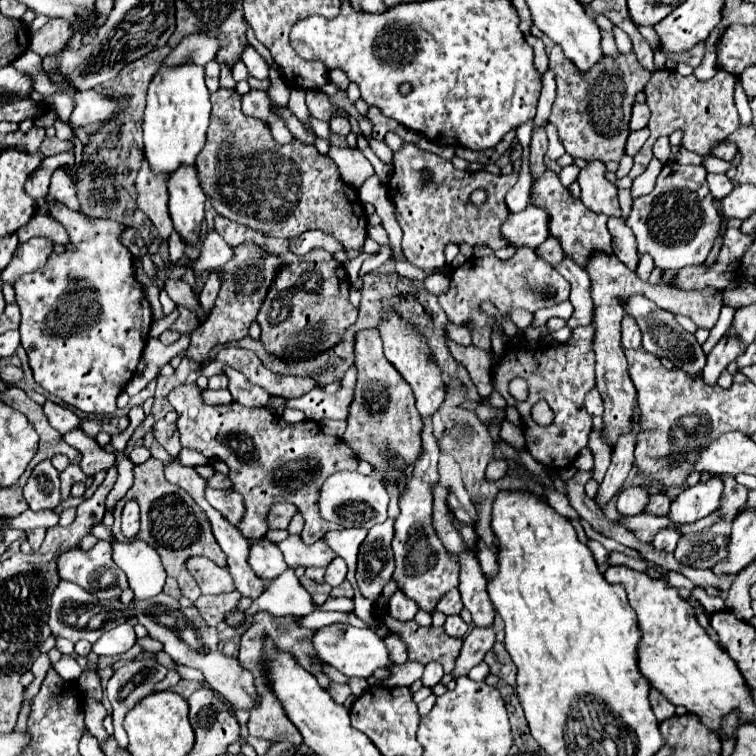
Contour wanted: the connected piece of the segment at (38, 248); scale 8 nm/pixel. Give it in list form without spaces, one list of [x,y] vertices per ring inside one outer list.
[[[31,238],[19,244],[9,266],[1,272],[1,282],[13,286],[15,280],[19,280],[19,276],[25,276],[43,268],[47,262],[47,256],[51,254],[51,248],[53,244],[47,238]]]

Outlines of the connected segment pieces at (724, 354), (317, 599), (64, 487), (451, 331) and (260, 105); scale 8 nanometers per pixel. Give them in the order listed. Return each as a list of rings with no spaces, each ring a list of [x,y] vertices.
[[[733,330],[727,332],[727,336],[723,336],[715,346],[713,350],[707,354],[707,364],[703,368],[703,380],[705,384],[711,384],[715,386],[717,384],[717,378],[719,374],[727,368],[727,364],[731,360],[737,358],[737,354],[741,354],[745,350],[745,346],[735,338]]]
[[[301,576],[299,582],[301,582],[303,588],[313,596],[313,602],[315,602],[315,604],[323,604],[323,602],[331,596],[331,586],[329,586],[329,584],[315,584],[313,580],[309,580],[309,578],[305,578],[305,576]]]
[[[67,466],[63,472],[60,473],[60,490],[61,500],[67,500],[69,498],[69,490],[75,482],[85,482],[87,476],[85,472],[79,468],[79,466]]]
[[[449,320],[447,323],[447,333],[449,338],[458,344],[463,346],[471,345],[472,336],[470,328],[467,326],[457,326]]]
[[[249,90],[241,96],[241,110],[245,116],[253,116],[259,120],[271,120],[271,100],[263,90]]]

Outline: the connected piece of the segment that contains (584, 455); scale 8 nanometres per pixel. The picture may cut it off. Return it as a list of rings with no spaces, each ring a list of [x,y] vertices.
[[[583,448],[583,452],[579,452],[575,464],[573,464],[577,470],[593,470],[593,452],[589,448]]]

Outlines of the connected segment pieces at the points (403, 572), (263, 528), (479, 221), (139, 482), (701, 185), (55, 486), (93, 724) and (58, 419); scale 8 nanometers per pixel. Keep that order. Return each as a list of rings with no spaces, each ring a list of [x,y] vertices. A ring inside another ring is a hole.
[[[423,420],[421,440],[423,440],[423,452],[419,454],[419,460],[415,462],[415,468],[411,472],[413,478],[405,488],[407,492],[403,492],[399,498],[401,514],[395,520],[395,538],[391,544],[395,552],[395,564],[397,564],[393,578],[397,580],[399,590],[411,600],[415,600],[421,610],[433,612],[439,596],[443,596],[445,592],[449,592],[459,584],[459,564],[455,558],[447,554],[435,530],[431,528],[431,504],[433,504],[431,486],[439,482],[437,460],[441,454],[439,442],[431,428],[431,420]]]
[[[185,384],[177,386],[169,392],[169,402],[177,410],[177,430],[181,434],[181,446],[199,451],[207,458],[219,458],[229,466],[229,480],[233,482],[233,490],[239,492],[245,498],[245,516],[239,524],[239,530],[249,540],[261,540],[267,534],[267,512],[277,502],[291,502],[299,508],[299,512],[305,518],[305,530],[303,530],[303,542],[313,544],[317,542],[323,532],[327,530],[342,530],[343,526],[331,524],[319,516],[319,490],[323,482],[337,470],[357,470],[359,458],[341,438],[327,436],[319,422],[307,420],[301,424],[287,424],[281,420],[281,416],[275,416],[269,408],[245,408],[237,402],[229,402],[223,406],[209,406],[201,400],[197,384]]]
[[[403,142],[397,152],[393,152],[393,172],[389,176],[387,188],[389,196],[399,214],[397,222],[403,230],[403,252],[407,260],[429,272],[445,264],[443,248],[447,244],[467,242],[471,246],[487,246],[493,250],[505,248],[507,240],[499,232],[499,226],[511,214],[505,204],[505,194],[519,180],[519,172],[507,176],[495,176],[491,172],[459,172],[453,164],[437,154],[421,150],[415,144]],[[475,188],[485,188],[489,192],[487,202],[475,208],[469,202],[469,194]]]
[[[149,458],[145,464],[135,466],[135,486],[131,486],[125,500],[135,498],[141,506],[141,530],[137,534],[137,540],[147,542],[159,552],[167,576],[175,578],[183,590],[183,596],[195,602],[201,596],[201,590],[185,570],[185,560],[191,556],[207,556],[215,564],[225,566],[225,556],[211,532],[205,512],[195,504],[195,500],[187,492],[183,492],[183,488],[165,480],[163,468],[165,466],[155,458]]]
[[[669,162],[663,166],[653,192],[633,200],[627,226],[631,226],[637,238],[639,256],[649,254],[655,260],[655,266],[667,270],[681,270],[685,266],[705,262],[719,230],[719,216],[705,182],[705,174],[707,170],[703,166]]]
[[[43,460],[33,468],[23,488],[23,496],[29,502],[31,510],[59,506],[59,472],[53,468],[51,460]],[[39,476],[45,476],[47,480],[37,480]]]
[[[85,700],[83,710],[85,710],[85,726],[87,726],[87,730],[89,730],[99,742],[107,742],[111,736],[109,736],[109,734],[105,732],[105,728],[103,728],[103,718],[107,716],[107,710],[103,708],[103,704],[97,702],[97,700]]]
[[[47,400],[47,402],[43,404],[43,410],[45,410],[45,416],[47,416],[49,424],[51,424],[57,432],[65,434],[65,432],[69,432],[69,430],[73,430],[73,428],[79,428],[79,418],[77,418],[77,416],[73,414],[73,410],[69,410],[67,406],[61,406],[61,404],[55,404],[55,402]]]

